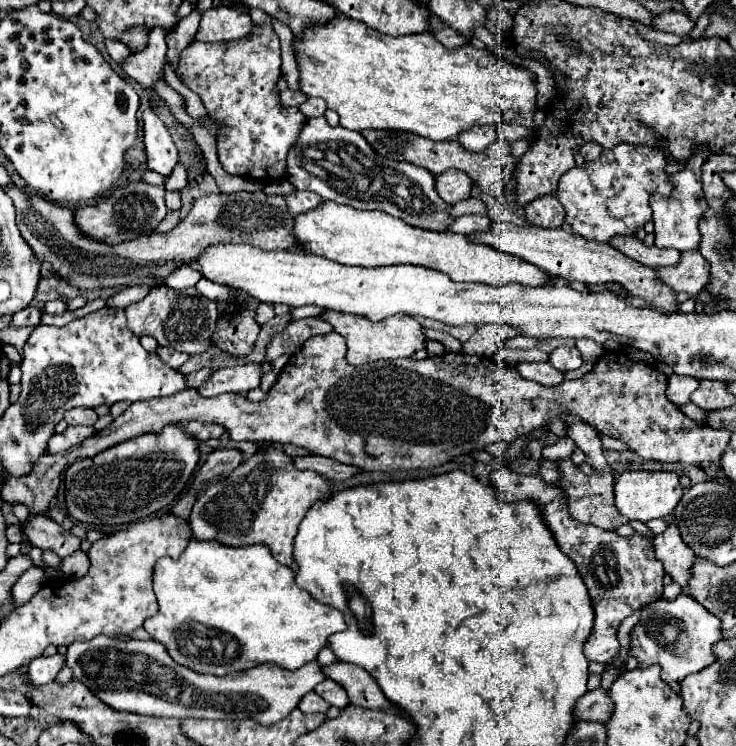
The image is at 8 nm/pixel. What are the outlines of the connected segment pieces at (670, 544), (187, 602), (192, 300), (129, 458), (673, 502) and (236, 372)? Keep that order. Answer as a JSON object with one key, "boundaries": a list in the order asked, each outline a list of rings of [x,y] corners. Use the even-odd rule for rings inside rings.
{"boundaries":[[[[668,525],[668,529],[662,535],[656,535],[654,553],[656,553],[656,559],[662,561],[664,571],[672,577],[672,581],[678,583],[682,591],[688,591],[696,555],[682,541],[676,525]]],[[[192,539],[186,551],[178,557],[162,557],[154,567],[154,593],[158,599],[158,613],[144,621],[144,629],[160,643],[166,645],[170,657],[196,671],[224,677],[228,673],[240,673],[254,665],[274,663],[284,669],[298,669],[314,661],[322,647],[328,645],[328,637],[346,631],[344,615],[332,607],[316,601],[308,591],[294,583],[290,567],[280,565],[268,547],[226,547],[218,541]]],[[[158,285],[152,287],[142,301],[126,307],[126,317],[132,333],[150,335],[168,349],[196,355],[204,353],[212,345],[212,331],[216,327],[218,309],[214,301],[208,301],[206,297],[200,297],[200,293],[196,293],[196,287],[176,291],[168,285]]],[[[168,425],[162,433],[148,433],[118,443],[96,457],[72,463],[64,475],[68,513],[82,523],[120,527],[144,521],[166,509],[186,487],[200,461],[198,441],[184,435],[180,425]]],[[[624,471],[614,481],[614,493],[616,507],[624,517],[646,523],[650,519],[662,519],[670,515],[682,499],[684,489],[680,485],[680,475],[676,471]]],[[[246,363],[218,369],[198,387],[198,393],[202,397],[214,397],[220,393],[240,393],[240,391],[248,393],[260,385],[260,377],[262,377],[260,363]]]]}

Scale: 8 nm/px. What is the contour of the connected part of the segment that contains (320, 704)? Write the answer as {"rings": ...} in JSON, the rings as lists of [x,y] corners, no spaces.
{"rings":[[[312,691],[298,703],[298,709],[304,711],[304,713],[326,713],[330,709],[330,705],[320,695],[316,695]]]}

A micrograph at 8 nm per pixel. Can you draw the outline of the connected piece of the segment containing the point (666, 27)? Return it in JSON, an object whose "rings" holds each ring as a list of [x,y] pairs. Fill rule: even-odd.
{"rings":[[[668,11],[668,13],[654,15],[654,17],[652,17],[652,27],[654,27],[656,31],[668,31],[668,33],[686,37],[686,35],[692,31],[694,23],[688,19],[686,13]]]}

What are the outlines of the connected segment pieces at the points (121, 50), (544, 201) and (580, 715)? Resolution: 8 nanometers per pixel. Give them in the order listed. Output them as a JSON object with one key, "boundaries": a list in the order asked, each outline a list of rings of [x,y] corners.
{"boundaries":[[[[106,39],[105,46],[110,57],[118,63],[123,62],[131,54],[130,50],[119,41]]],[[[556,195],[538,197],[532,205],[526,205],[526,219],[538,227],[560,227],[564,223],[564,207]]],[[[602,687],[584,693],[574,707],[576,721],[602,721],[602,723],[606,723],[610,713],[612,713],[612,701]]]]}

